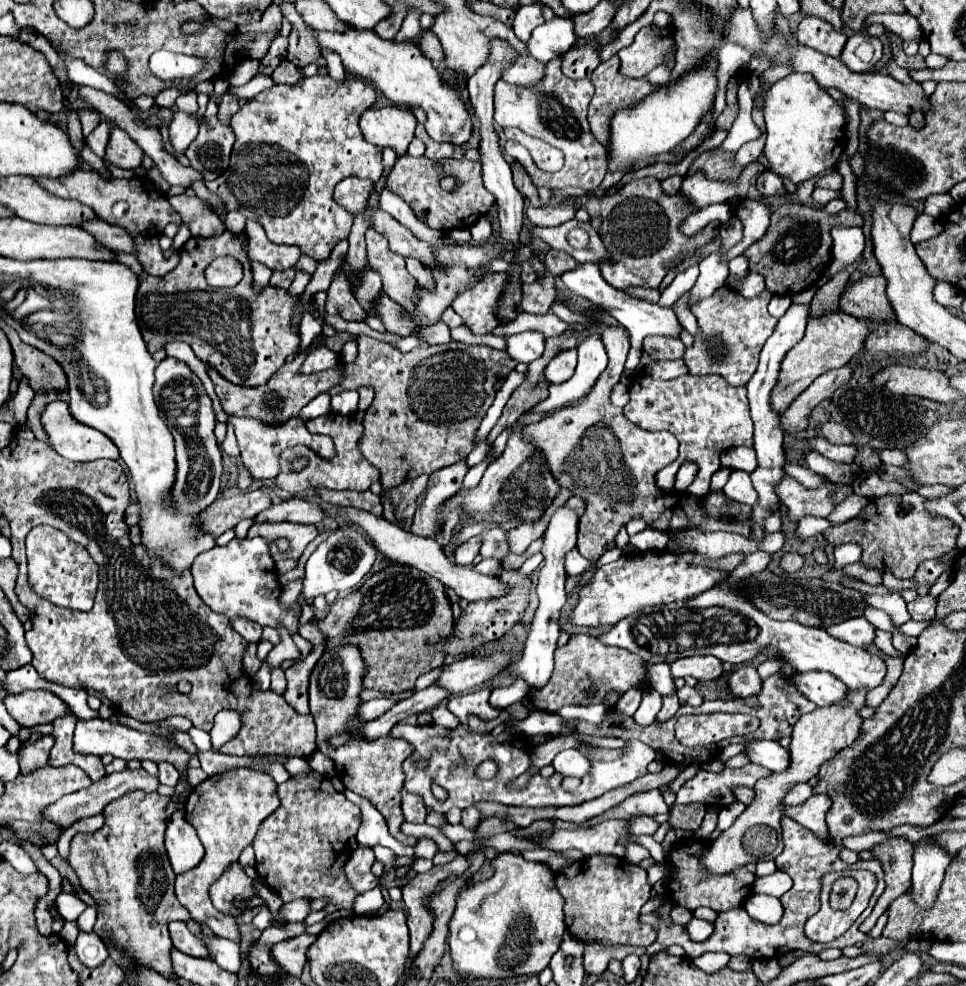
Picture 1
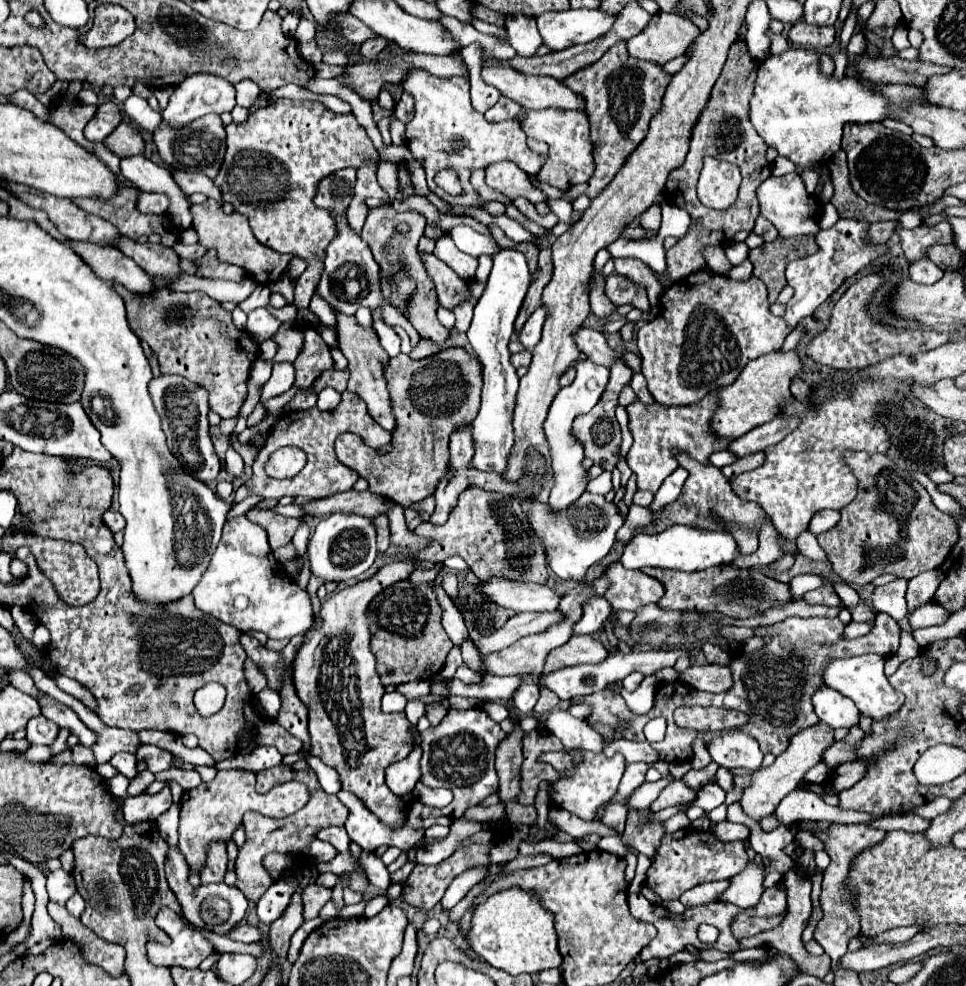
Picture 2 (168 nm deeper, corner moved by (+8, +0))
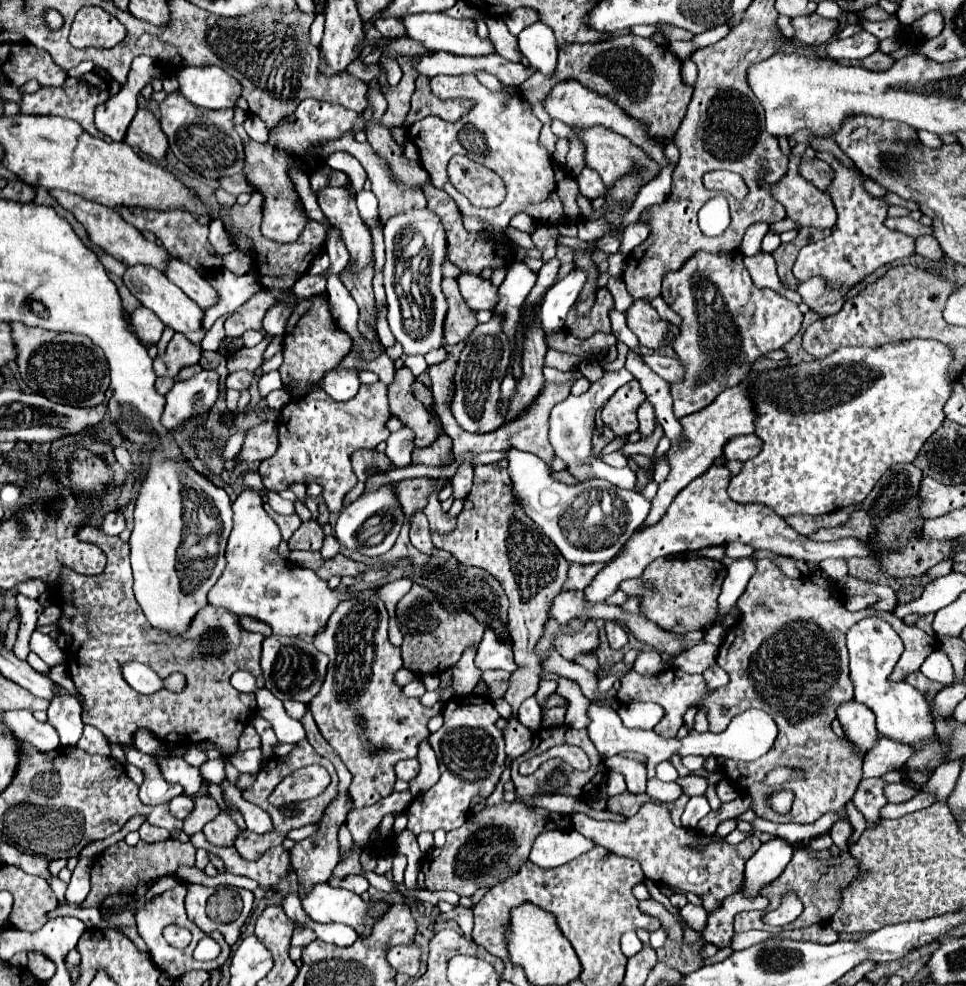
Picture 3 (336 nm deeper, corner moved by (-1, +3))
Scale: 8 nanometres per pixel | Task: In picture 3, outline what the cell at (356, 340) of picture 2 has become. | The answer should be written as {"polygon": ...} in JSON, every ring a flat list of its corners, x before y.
{"polygon":[[408,367,396,369,394,381,388,385,388,403,392,417,400,419,404,427,410,427,414,431,414,445,416,447,428,447,436,435,438,425,434,423,432,415,424,409,420,401,410,391,410,385,414,381,414,375]]}

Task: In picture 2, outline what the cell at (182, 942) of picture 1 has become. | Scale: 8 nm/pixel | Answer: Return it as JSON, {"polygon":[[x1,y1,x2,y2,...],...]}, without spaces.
{"polygon":[[161,908,155,916,155,924,173,940,171,946,161,946,157,942,147,944,149,962,155,966,197,968,207,956,215,952,213,944,205,940,201,932,185,926,179,914,171,908]]}

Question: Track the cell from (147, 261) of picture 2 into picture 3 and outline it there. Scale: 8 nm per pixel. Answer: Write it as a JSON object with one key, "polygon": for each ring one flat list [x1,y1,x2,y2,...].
{"polygon":[[170,255,168,263,166,263,164,275,168,275,168,279,174,285,178,285,202,309,208,309,208,307,216,305,216,293,214,293,214,289,204,281,204,277,198,271,194,271,194,267,190,267,188,263,184,263,182,259]]}

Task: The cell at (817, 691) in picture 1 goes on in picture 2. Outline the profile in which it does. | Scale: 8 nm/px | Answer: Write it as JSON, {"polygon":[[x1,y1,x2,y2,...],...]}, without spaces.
{"polygon":[[825,686,813,696,813,706,821,722,831,728,853,728,859,724,859,710,855,702,839,694,837,690]]}

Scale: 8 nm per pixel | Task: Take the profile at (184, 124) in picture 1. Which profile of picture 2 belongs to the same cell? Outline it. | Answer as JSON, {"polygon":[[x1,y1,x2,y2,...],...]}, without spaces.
{"polygon":[[201,72,201,74,193,74,189,78,185,78,181,84,175,86,175,90,169,98,169,106,161,112,161,116,171,126,185,126,209,112,223,114,223,112,231,112,233,108,235,108,235,86,221,76]]}

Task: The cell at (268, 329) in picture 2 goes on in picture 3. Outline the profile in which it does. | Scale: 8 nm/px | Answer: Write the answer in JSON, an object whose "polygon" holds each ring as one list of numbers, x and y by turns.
{"polygon":[[264,333,264,339,256,345,256,347,242,347,240,351,236,351,230,359,228,359,228,371,240,371,240,369,248,369,254,371,260,363,262,363,262,353,268,347,268,343,274,339,274,335]]}

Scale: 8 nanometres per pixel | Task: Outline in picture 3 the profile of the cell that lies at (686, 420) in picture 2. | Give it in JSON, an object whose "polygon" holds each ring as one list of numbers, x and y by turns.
{"polygon":[[666,457,658,459,656,465,654,465,654,481,656,481,656,483,664,483,668,473,670,473,670,469,668,469,668,459,666,459]]}

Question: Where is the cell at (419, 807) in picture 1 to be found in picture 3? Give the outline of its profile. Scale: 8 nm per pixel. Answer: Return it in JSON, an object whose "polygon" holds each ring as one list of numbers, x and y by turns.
{"polygon":[[404,759,396,763,396,777,402,781,410,781,418,775,418,761,416,759]]}

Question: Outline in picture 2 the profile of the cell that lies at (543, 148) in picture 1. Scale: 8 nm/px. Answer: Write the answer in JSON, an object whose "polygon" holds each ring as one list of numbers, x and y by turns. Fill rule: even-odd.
{"polygon":[[415,70,403,82,403,90,407,90,415,98,415,118,407,126,407,134,405,134,407,146,413,152,413,158,423,164,427,172,429,190,439,194,445,202,453,206,465,206,465,208,485,206,485,200,469,182,469,176,475,168,485,170,493,162,501,162,501,160,515,162,523,172,539,172,539,168,543,166,545,156,539,156,527,148,525,144,527,136,521,130,517,120,503,120,497,124,487,122,483,114,479,114,471,106,469,80,465,78,441,80,437,76,425,74,423,70],[443,168,455,168,459,172,459,180,465,190,463,196,449,196,433,182,433,176]]}

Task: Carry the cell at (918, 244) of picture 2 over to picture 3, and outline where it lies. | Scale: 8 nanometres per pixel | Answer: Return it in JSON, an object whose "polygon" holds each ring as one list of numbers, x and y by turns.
{"polygon":[[898,217,898,219,886,219,886,225,890,229,896,229,896,231,902,231,906,235,912,235,912,237,922,237,922,235,932,235,932,227,924,227,920,221,914,221,910,217]]}

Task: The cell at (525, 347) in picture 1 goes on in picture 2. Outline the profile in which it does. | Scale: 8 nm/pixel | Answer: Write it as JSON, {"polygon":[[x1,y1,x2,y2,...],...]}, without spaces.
{"polygon":[[541,304,541,306,529,316,529,320,525,322,523,330,517,334,517,340,519,340,527,350,533,350,533,346,537,346,537,342,541,340,541,328,543,328,545,316,547,316,547,308,545,308,545,304]]}

